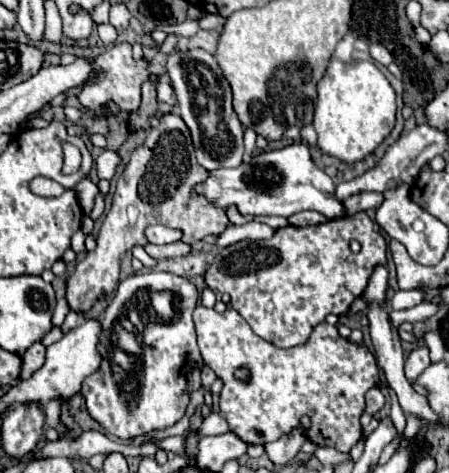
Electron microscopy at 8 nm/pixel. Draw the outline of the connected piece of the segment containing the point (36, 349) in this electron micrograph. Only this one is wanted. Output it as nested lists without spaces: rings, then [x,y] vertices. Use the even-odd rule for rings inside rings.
[[[37,341],[33,343],[25,353],[23,353],[23,371],[21,371],[21,379],[27,379],[31,377],[31,373],[34,373],[37,369],[41,368],[45,361],[45,353],[47,347]]]

